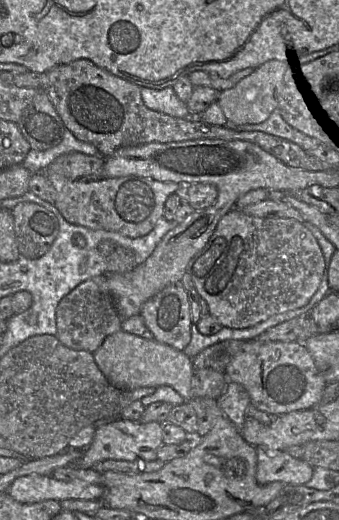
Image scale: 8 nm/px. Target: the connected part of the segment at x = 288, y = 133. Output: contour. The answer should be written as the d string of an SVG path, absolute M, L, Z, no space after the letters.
M278 106L270 114L270 116L261 123L236 125L233 122L227 121L225 127L236 131L265 132L293 142L305 151L319 147L319 144L315 139L303 134L302 132L292 128L289 124L287 124L280 115Z

